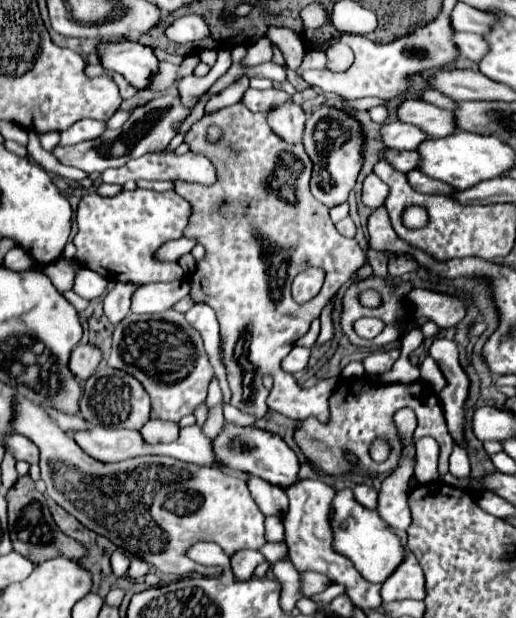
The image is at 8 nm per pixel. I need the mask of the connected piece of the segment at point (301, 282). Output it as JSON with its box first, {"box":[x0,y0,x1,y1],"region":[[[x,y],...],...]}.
{"box":[293,267,325,303],"region":[[[309,267],[309,269],[301,271],[293,279],[293,299],[297,303],[307,303],[321,291],[323,281],[325,281],[325,271],[317,269],[317,267]]]}

